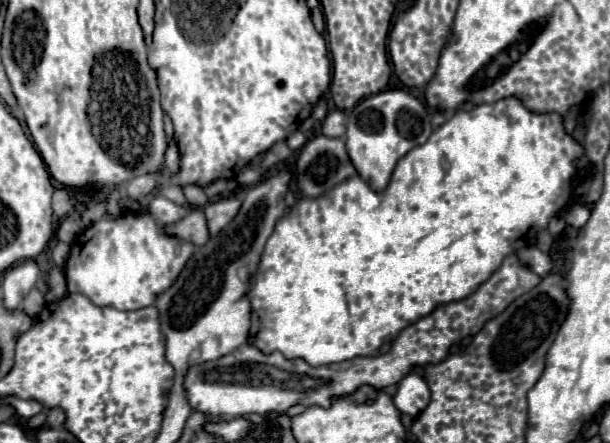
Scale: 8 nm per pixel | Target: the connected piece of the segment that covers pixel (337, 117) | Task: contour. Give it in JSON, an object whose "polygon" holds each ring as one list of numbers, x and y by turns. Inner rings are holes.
{"polygon":[[333,110,323,120,323,134,331,138,343,138,345,136,345,116,341,110]]}

